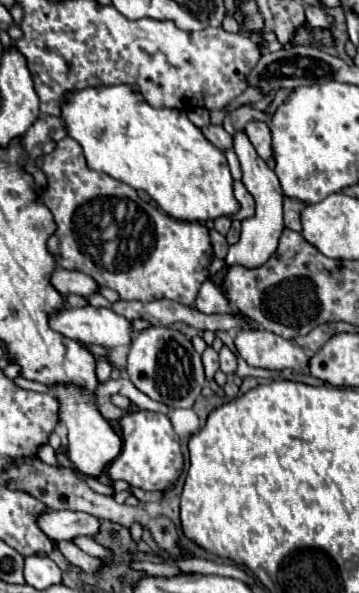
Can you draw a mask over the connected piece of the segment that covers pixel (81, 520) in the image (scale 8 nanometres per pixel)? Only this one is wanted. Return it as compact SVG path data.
M46 510L38 518L38 526L42 532L52 538L54 542L60 540L74 540L78 536L96 536L100 532L100 520L86 512L74 510Z

